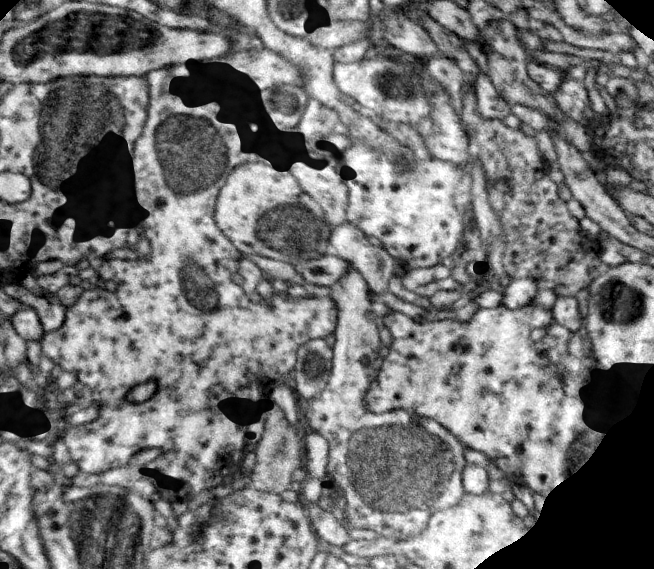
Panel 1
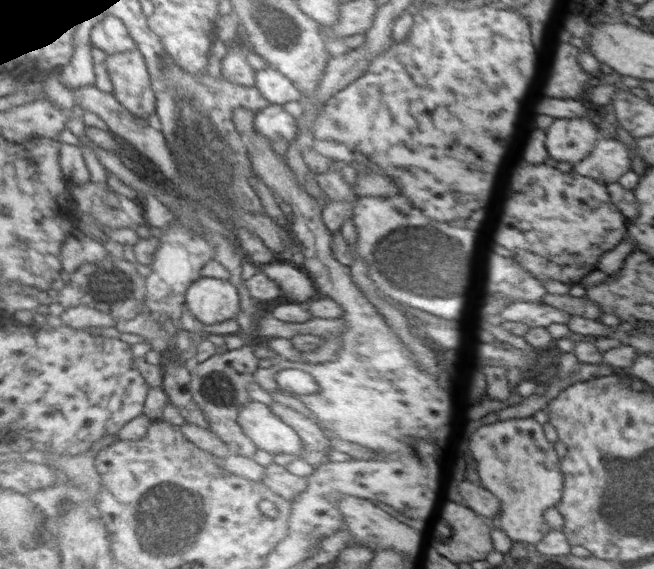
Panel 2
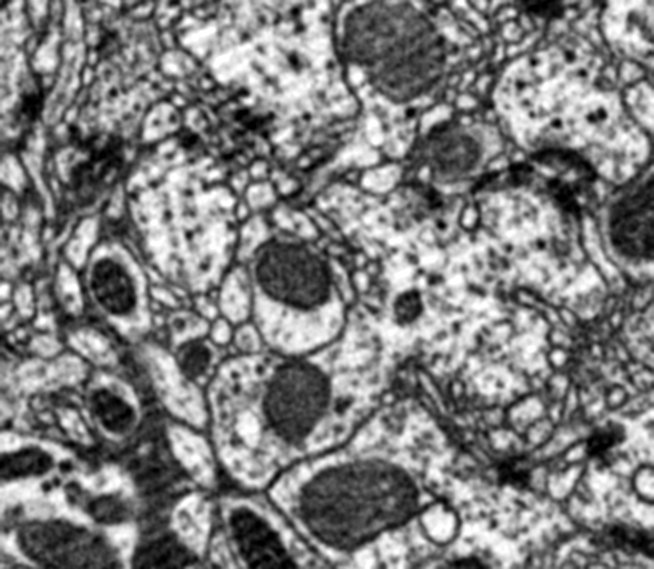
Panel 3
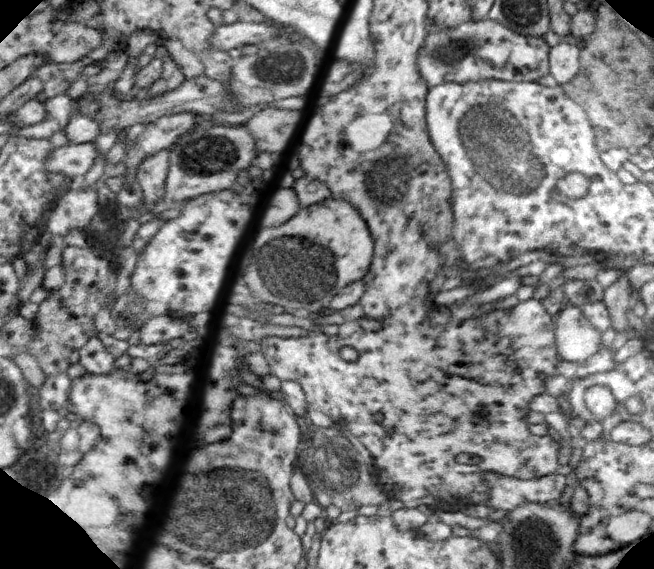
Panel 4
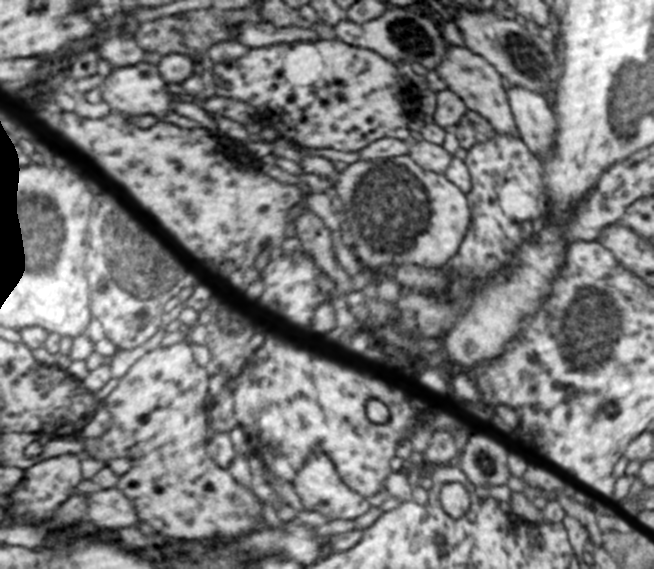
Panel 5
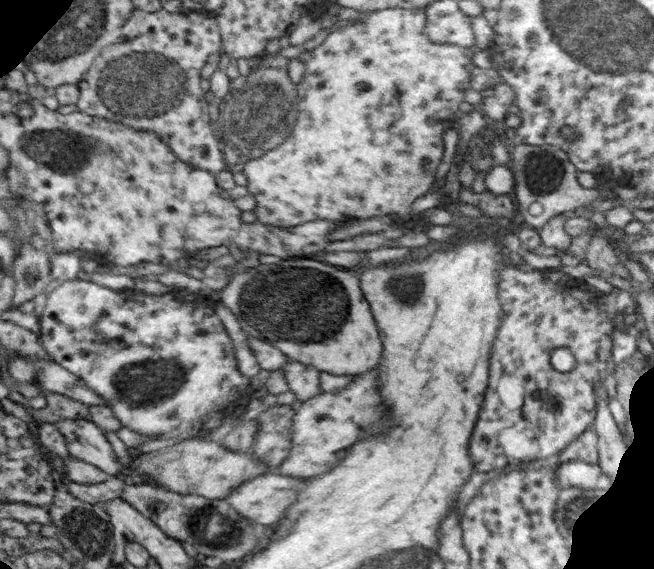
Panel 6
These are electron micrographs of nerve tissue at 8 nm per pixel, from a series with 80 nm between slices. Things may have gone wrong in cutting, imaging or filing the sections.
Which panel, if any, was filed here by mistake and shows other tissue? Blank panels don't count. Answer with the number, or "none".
2

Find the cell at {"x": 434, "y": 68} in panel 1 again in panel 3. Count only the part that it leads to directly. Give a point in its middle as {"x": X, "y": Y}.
{"x": 86, "y": 235}

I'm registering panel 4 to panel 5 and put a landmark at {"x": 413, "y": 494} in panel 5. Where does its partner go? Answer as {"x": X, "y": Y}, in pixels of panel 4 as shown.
{"x": 576, "y": 436}

